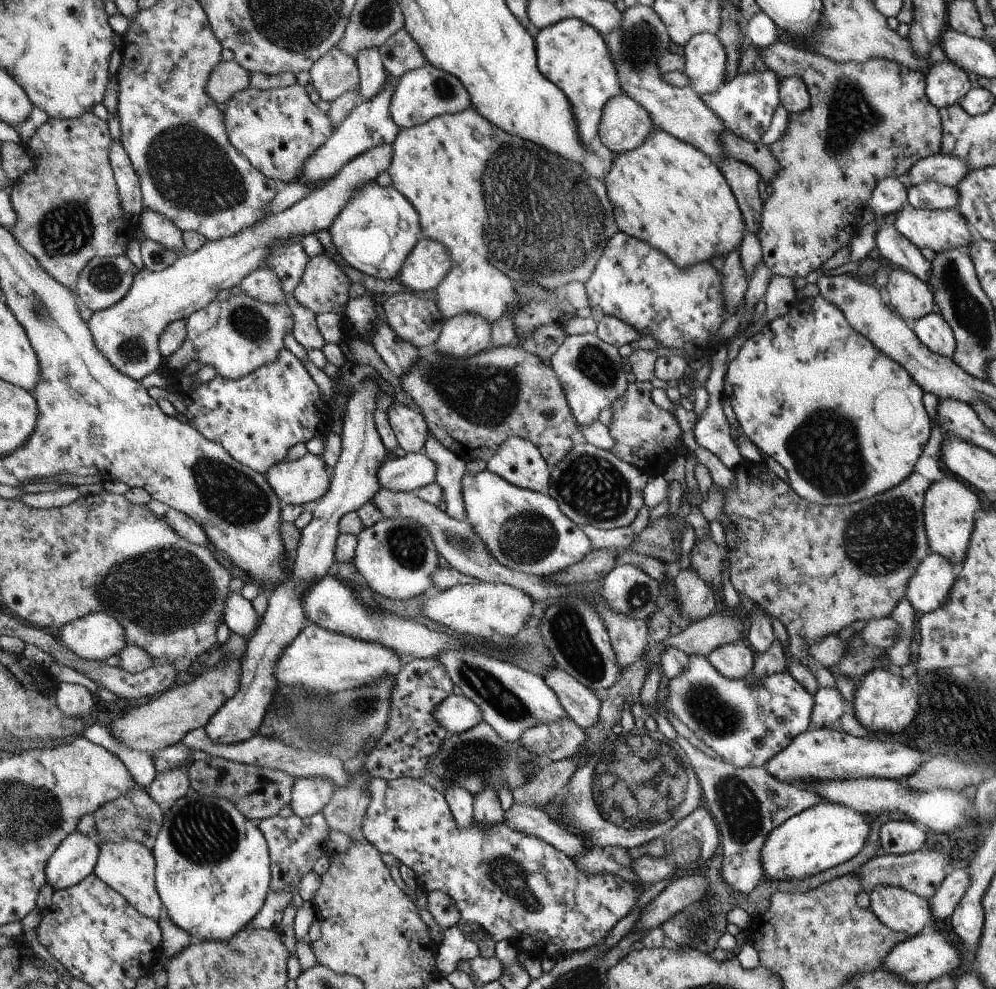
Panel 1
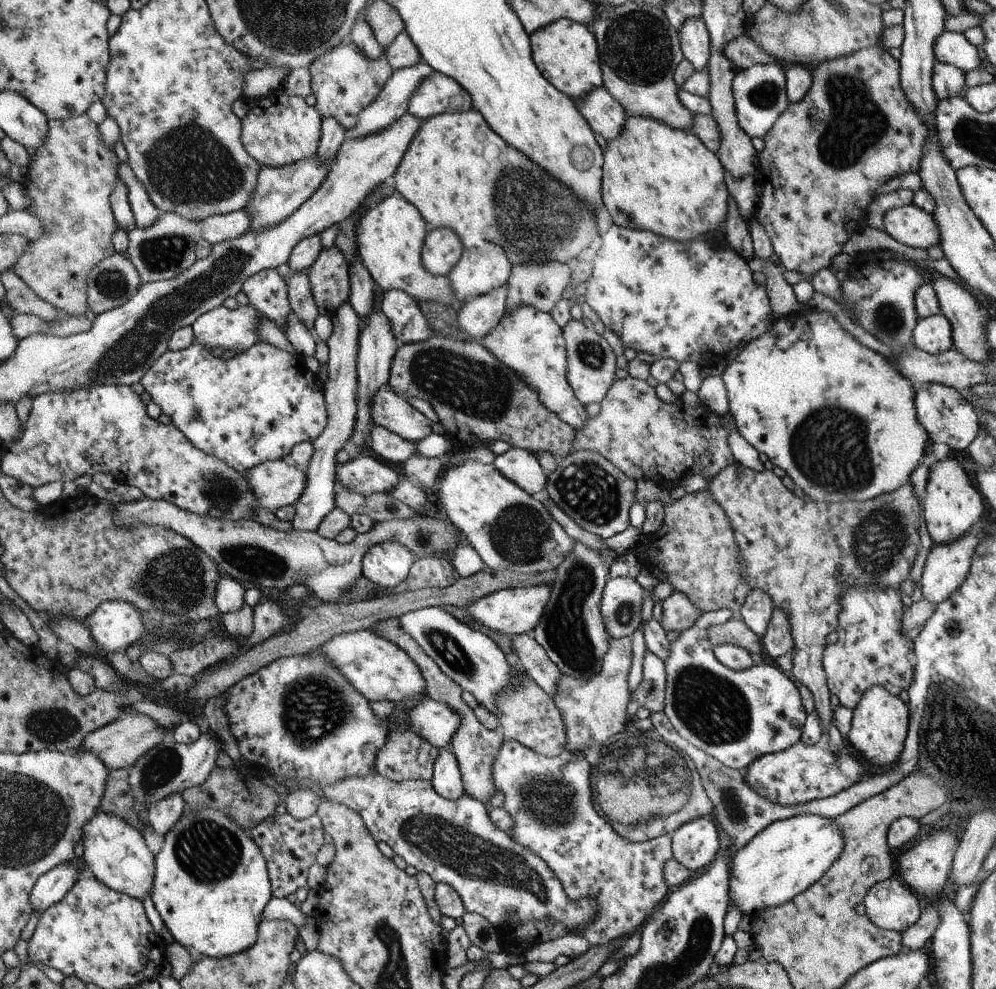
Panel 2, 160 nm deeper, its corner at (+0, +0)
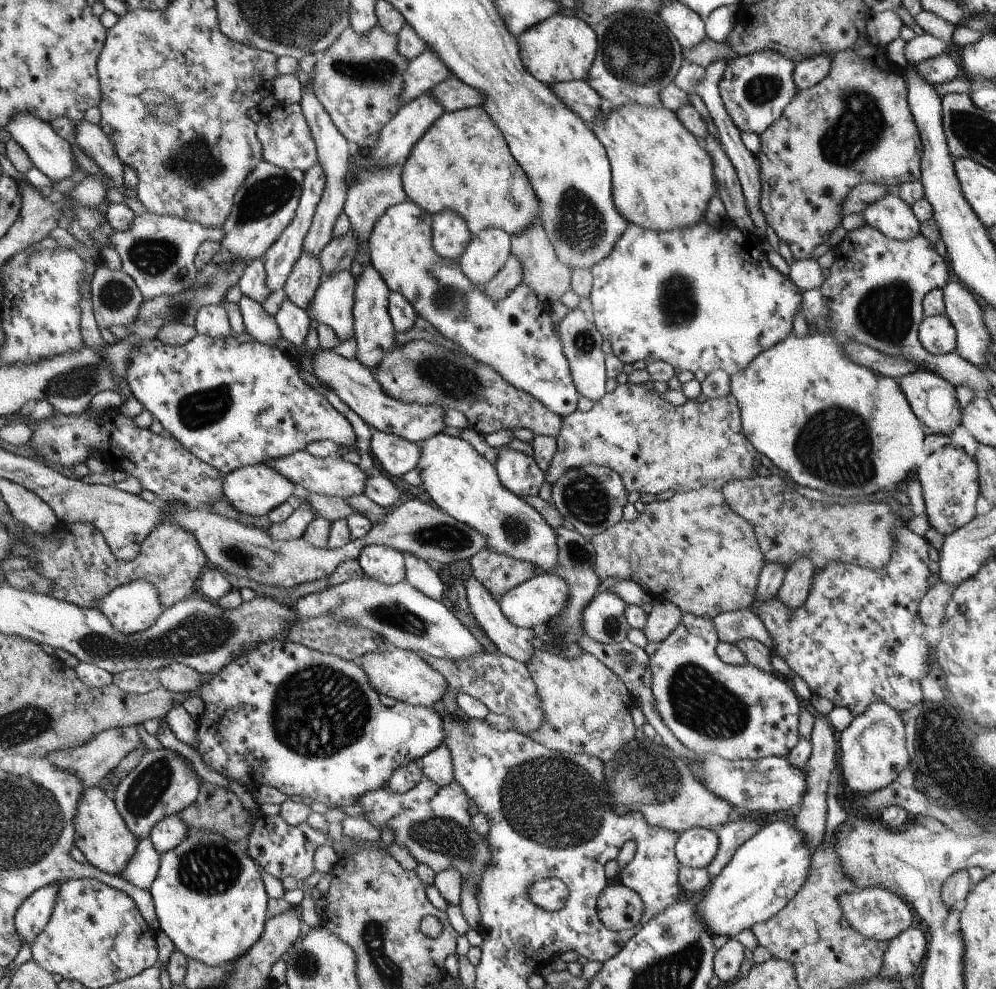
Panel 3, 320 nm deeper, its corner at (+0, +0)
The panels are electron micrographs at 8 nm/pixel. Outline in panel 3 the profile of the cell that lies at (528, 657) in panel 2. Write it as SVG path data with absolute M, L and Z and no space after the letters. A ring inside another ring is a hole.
M468 559L449 564L449 569L455 580L460 580L460 582L464 584L469 610L482 627L482 630L486 632L486 636L497 646L498 652L525 664L528 660L531 660L534 650L531 640L536 636L535 630L514 626L514 624L508 620L508 617L504 616L500 605L492 598L490 592L486 590L486 587L480 581L474 578Z

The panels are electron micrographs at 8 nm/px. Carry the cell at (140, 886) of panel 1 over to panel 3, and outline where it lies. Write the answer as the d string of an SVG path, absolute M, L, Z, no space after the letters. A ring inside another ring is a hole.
M86 787L83 790L83 796L80 797L78 810L74 818L75 827L75 846L87 858L87 862L94 868L100 869L102 872L118 875L126 868L128 860L132 858L138 844L138 839L128 830L126 823L120 816L118 807L111 795L106 794L104 790L98 787Z

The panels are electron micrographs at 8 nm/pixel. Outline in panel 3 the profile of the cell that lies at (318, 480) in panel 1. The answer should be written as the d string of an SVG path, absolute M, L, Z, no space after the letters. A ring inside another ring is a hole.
M264 463L239 468L223 478L224 498L237 511L253 517L267 515L273 508L285 503L292 494L298 491L300 490L296 488L295 484Z

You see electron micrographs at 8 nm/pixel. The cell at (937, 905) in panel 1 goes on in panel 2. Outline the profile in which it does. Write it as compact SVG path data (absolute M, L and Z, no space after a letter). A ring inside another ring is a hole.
M930 903L924 908L916 924L901 933L902 952L928 950L931 936L939 922L937 908Z

